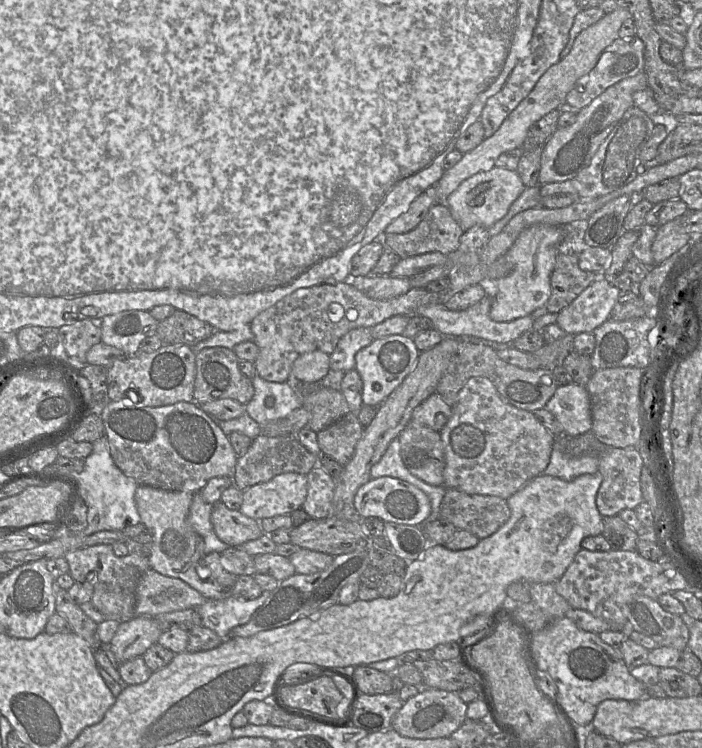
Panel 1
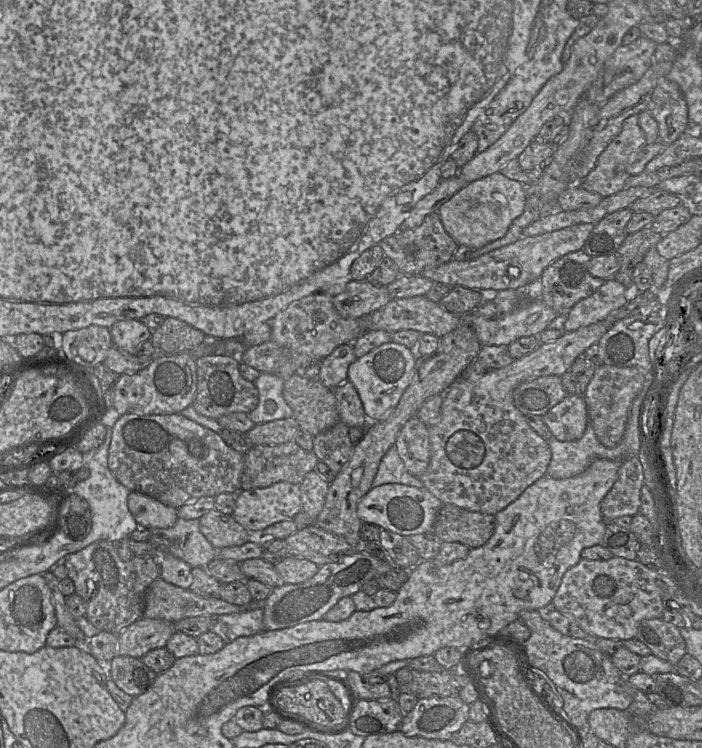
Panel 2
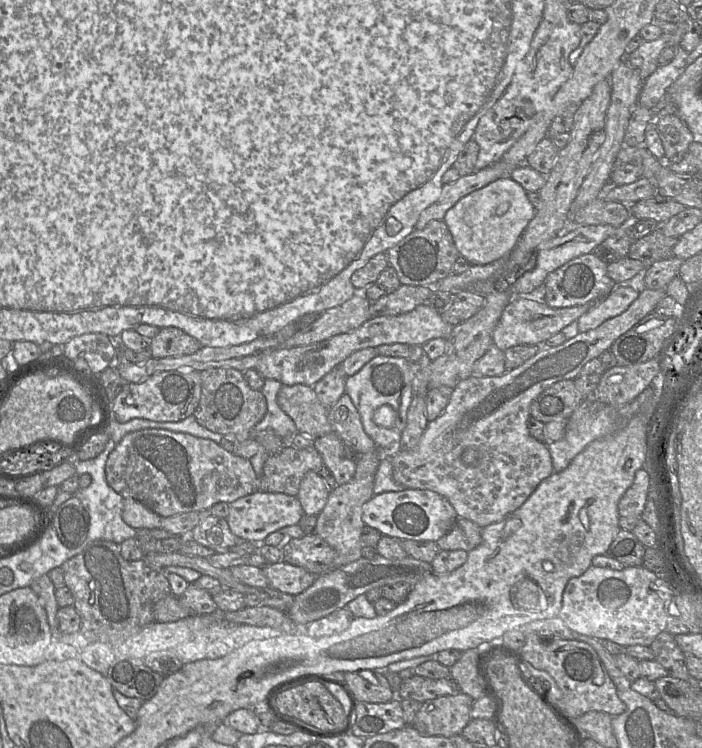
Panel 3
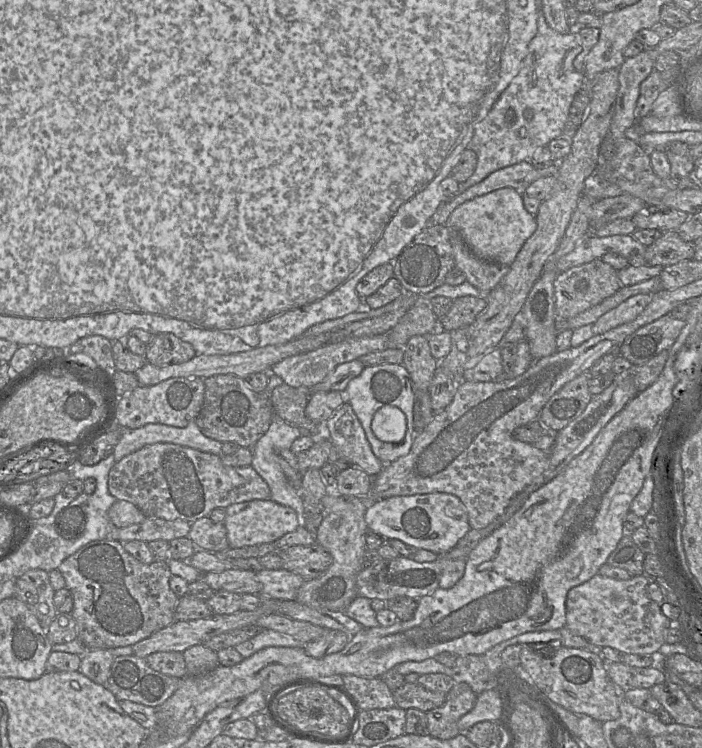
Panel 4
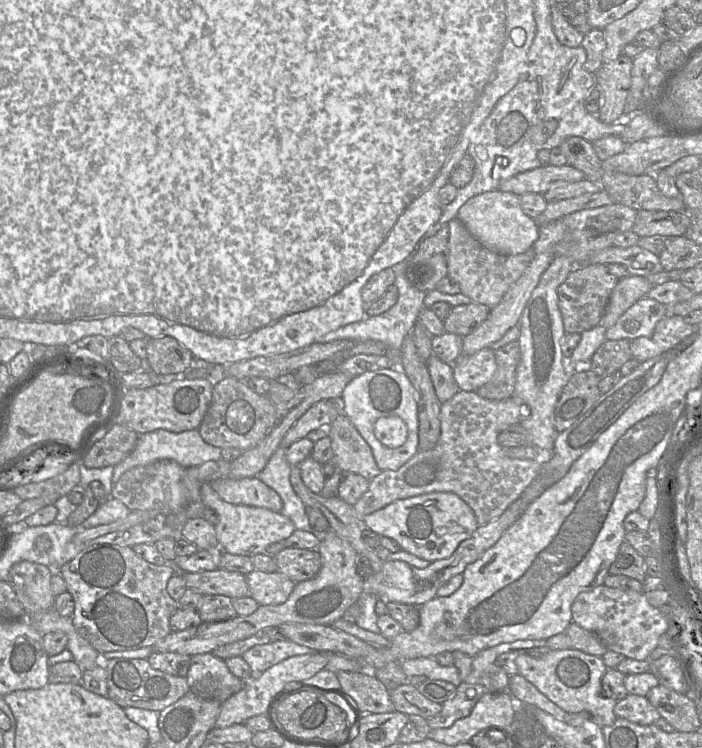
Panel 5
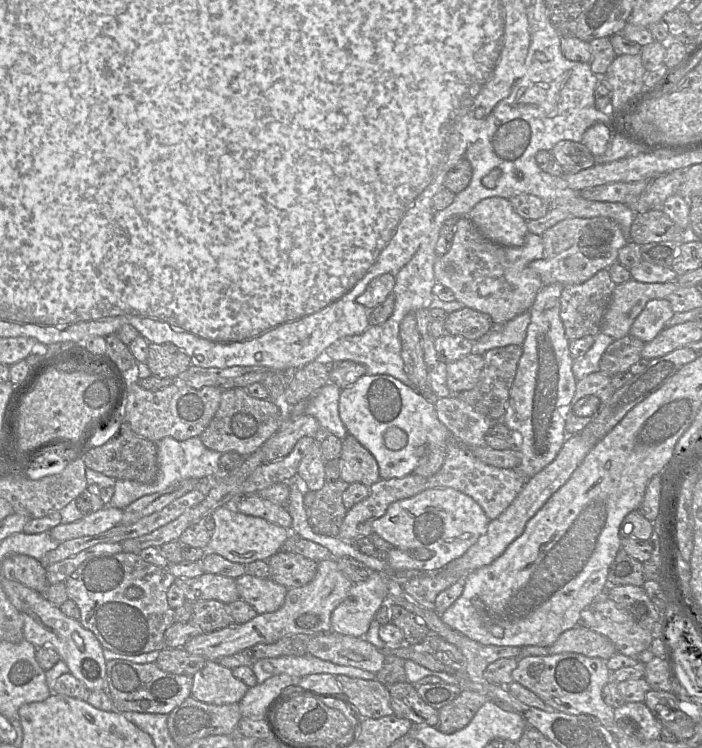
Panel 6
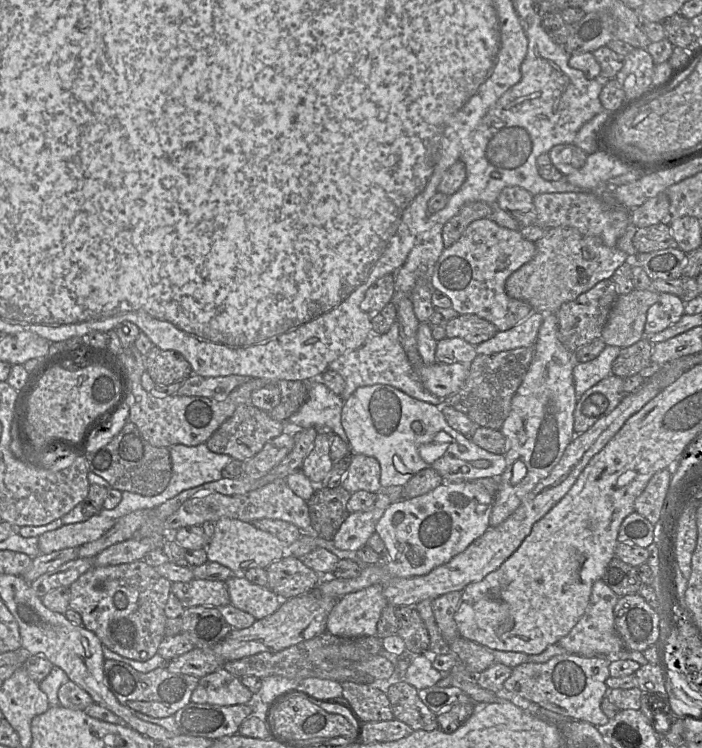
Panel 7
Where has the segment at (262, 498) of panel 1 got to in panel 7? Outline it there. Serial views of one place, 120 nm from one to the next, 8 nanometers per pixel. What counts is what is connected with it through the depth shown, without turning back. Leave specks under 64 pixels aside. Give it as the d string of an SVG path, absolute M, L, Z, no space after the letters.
M221 518L215 523L215 533L206 546L206 552L208 561L228 567L235 576L245 576L251 568L266 569L287 554L285 545L271 533L260 530L251 523L232 518Z

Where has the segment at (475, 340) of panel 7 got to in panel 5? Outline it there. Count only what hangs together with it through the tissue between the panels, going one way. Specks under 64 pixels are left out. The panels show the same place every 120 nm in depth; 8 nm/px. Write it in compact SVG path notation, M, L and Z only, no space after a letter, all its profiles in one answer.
M476 302L454 306L443 321L445 332L464 337L487 319L490 310L487 305Z

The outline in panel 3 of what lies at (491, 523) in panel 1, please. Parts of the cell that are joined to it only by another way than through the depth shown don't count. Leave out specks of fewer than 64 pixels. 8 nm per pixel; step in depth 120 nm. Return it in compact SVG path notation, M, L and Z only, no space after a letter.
M458 517L450 530L436 543L441 550L464 550L469 552L482 541L482 527L462 517Z

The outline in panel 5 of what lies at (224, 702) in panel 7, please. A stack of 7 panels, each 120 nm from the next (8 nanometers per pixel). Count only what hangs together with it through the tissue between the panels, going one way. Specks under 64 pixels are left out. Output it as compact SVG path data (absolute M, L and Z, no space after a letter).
M213 653L191 656L186 679L191 692L220 702L224 702L244 686L244 681L232 674L225 661Z

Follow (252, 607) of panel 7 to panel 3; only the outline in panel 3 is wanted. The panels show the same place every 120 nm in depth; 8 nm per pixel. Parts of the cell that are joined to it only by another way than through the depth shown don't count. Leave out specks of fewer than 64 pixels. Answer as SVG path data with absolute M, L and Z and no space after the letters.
M284 561L266 565L263 572L271 587L293 596L310 587L316 578L306 569Z

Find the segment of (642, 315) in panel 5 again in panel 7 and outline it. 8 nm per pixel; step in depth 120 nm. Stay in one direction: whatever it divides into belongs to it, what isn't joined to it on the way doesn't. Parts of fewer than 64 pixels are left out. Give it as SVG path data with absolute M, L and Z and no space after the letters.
M659 293L658 301L649 307L644 336L652 336L676 323L684 314L683 300L669 293Z

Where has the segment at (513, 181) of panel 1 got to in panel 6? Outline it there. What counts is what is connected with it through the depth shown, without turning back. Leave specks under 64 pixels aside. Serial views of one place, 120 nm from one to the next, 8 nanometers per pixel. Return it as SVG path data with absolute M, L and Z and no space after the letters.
M483 199L472 208L468 217L494 243L511 247L520 247L525 243L527 221L514 210L509 199Z

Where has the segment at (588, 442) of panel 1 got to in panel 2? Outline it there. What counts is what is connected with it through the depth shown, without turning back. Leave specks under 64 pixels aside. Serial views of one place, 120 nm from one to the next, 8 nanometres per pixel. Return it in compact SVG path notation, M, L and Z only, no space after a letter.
M637 456L622 461L618 478L600 504L602 516L606 521L639 513L641 488L644 474Z

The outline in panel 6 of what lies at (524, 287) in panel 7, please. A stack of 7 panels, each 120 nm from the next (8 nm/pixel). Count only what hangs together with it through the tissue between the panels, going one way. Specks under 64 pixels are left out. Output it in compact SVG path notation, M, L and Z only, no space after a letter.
M607 217L567 218L541 236L544 256L532 261L529 267L539 275L544 285L559 283L565 286L587 281L599 270L608 269L618 262L619 250L628 242L619 225Z

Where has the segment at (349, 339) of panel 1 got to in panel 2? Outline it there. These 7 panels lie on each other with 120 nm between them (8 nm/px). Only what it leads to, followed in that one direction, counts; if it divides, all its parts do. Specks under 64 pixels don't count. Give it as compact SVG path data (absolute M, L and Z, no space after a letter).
M347 343L337 347L320 361L318 380L331 389L337 388L348 380L348 370L355 359L353 344Z

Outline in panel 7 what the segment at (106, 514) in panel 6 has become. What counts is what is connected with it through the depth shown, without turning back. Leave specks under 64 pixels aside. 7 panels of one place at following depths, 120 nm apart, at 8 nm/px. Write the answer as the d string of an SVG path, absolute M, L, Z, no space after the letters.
M100 514L92 516L83 522L62 525L61 527L43 533L38 537L40 554L71 547L80 547L93 542L104 535L116 520Z

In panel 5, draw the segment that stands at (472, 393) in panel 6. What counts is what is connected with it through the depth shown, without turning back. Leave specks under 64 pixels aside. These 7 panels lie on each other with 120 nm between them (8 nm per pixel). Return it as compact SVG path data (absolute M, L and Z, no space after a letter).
M519 341L510 342L494 351L497 371L493 378L476 392L483 398L503 400L514 395L516 371L521 357Z

